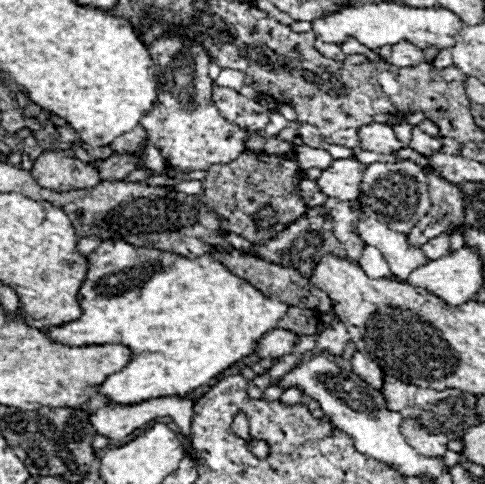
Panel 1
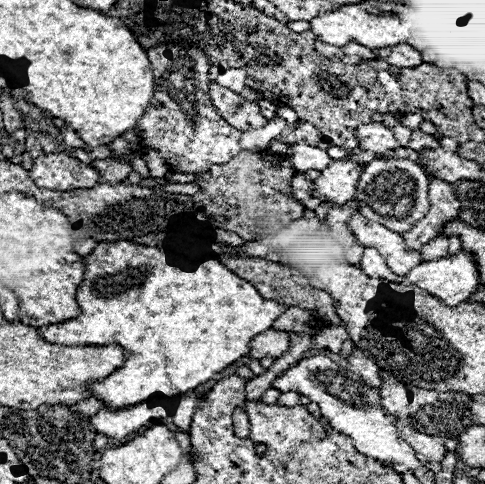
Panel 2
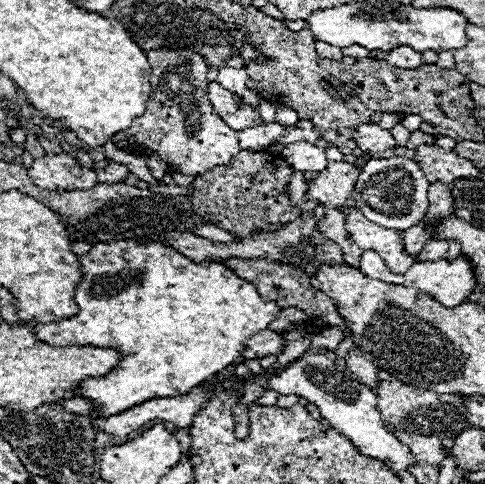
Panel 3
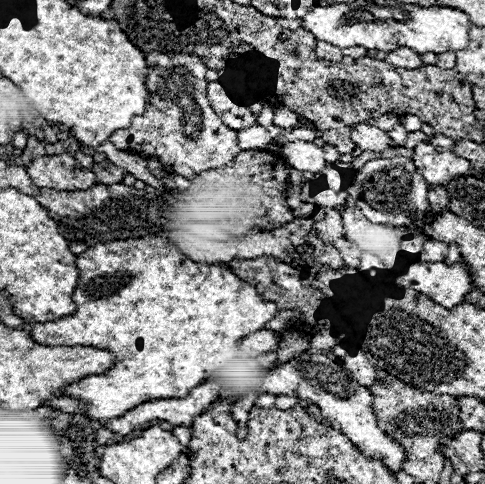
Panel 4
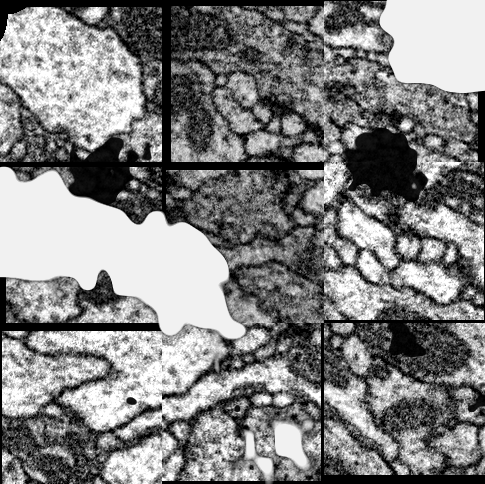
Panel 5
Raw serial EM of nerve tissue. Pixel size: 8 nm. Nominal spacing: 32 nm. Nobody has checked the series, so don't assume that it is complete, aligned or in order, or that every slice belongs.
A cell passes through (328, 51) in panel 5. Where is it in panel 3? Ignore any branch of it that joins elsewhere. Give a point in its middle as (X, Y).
(334, 54)

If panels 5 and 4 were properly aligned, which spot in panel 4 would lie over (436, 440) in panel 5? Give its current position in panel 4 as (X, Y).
(437, 450)

